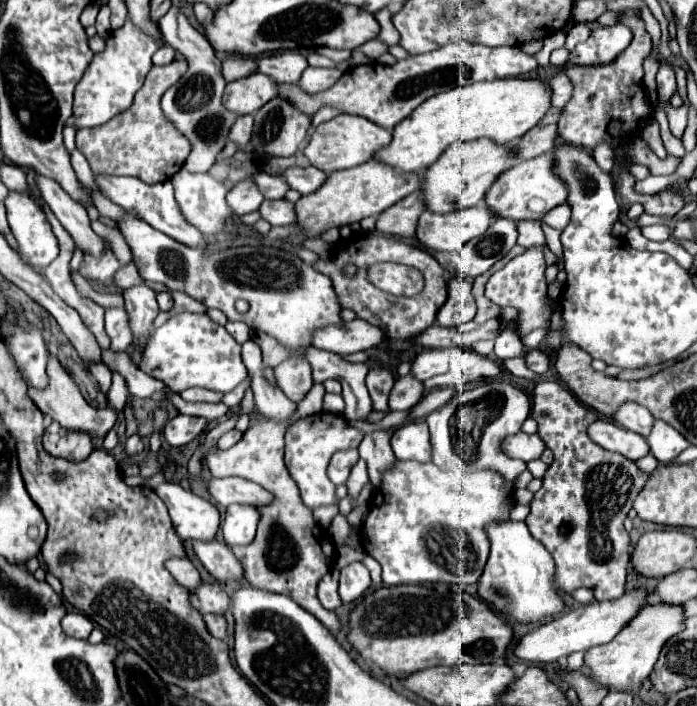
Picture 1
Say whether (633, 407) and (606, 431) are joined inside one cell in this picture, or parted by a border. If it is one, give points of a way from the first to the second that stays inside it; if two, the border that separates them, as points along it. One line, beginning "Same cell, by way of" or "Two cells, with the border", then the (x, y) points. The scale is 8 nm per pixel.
Two cells, with the border (611, 419), (620, 427), (626, 428), (627, 430), (633, 432), (637, 432), (637, 434), (641, 434), (641, 436), (644, 436), (647, 439)

